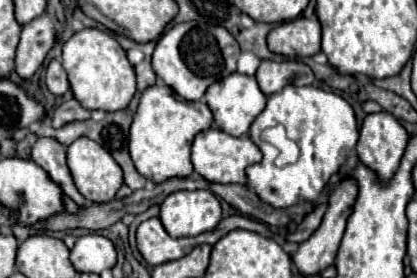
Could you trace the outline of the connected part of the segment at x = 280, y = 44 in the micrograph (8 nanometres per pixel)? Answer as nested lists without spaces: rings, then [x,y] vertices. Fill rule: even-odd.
[[[307,18],[283,22],[269,32],[267,46],[271,52],[287,58],[315,56],[321,50],[321,24]]]

